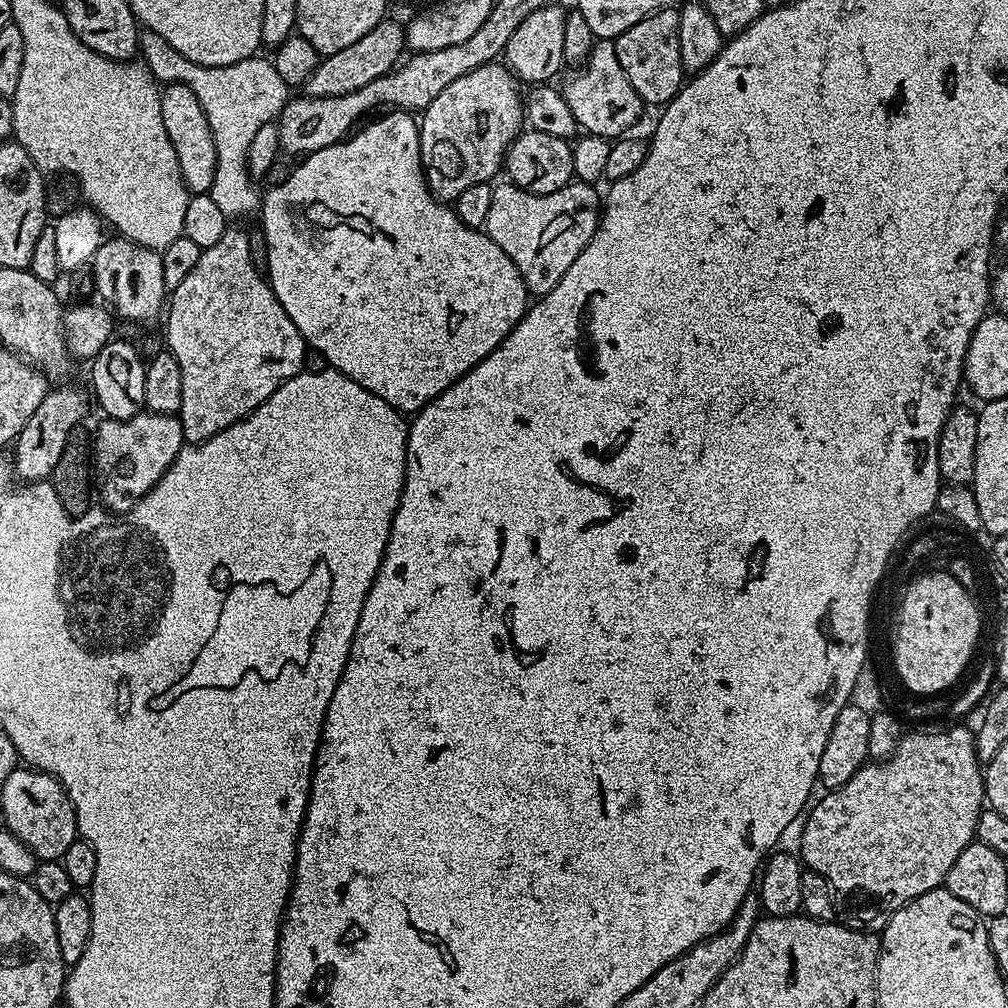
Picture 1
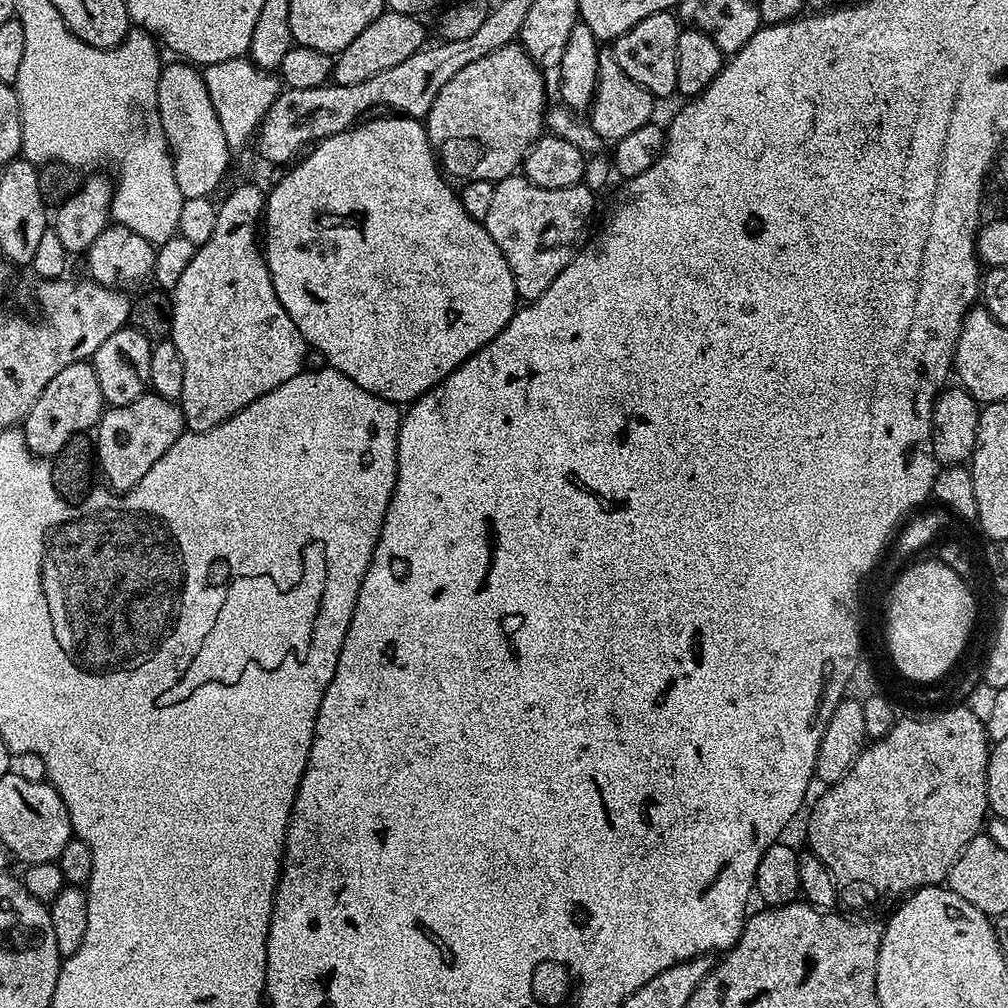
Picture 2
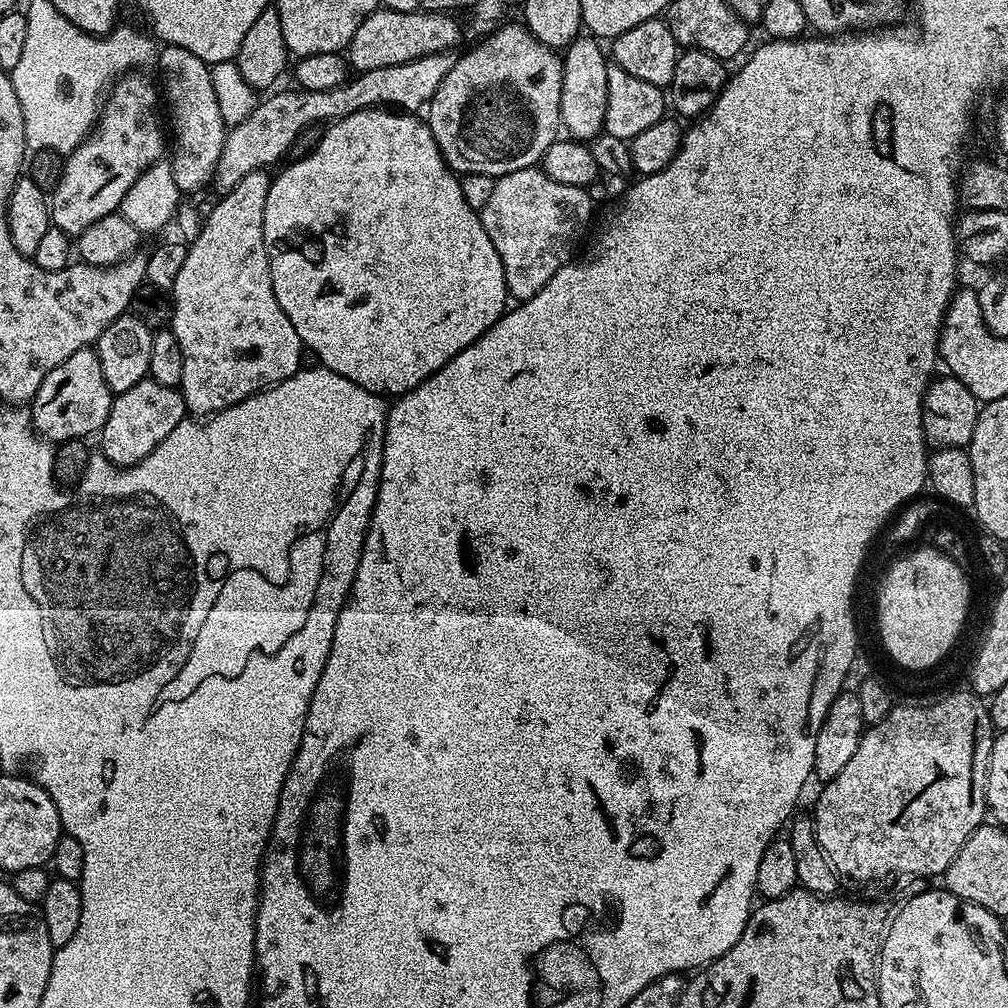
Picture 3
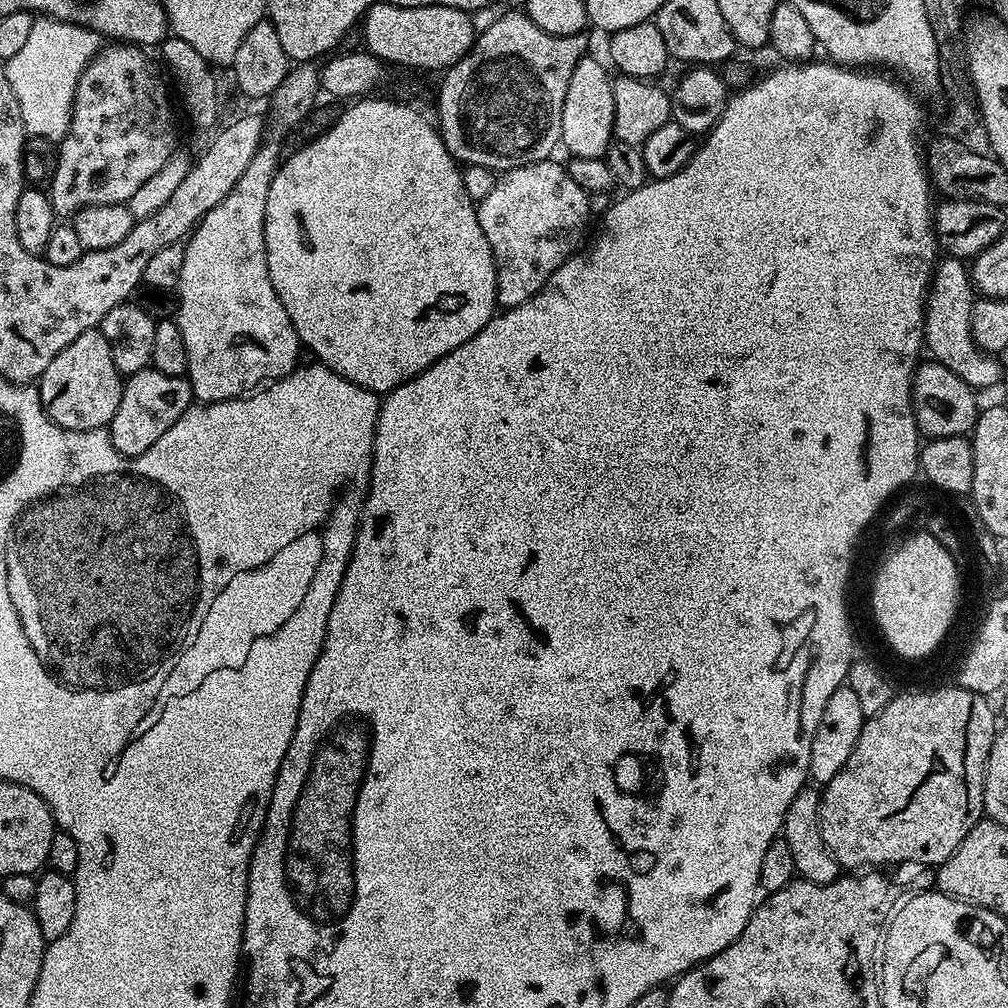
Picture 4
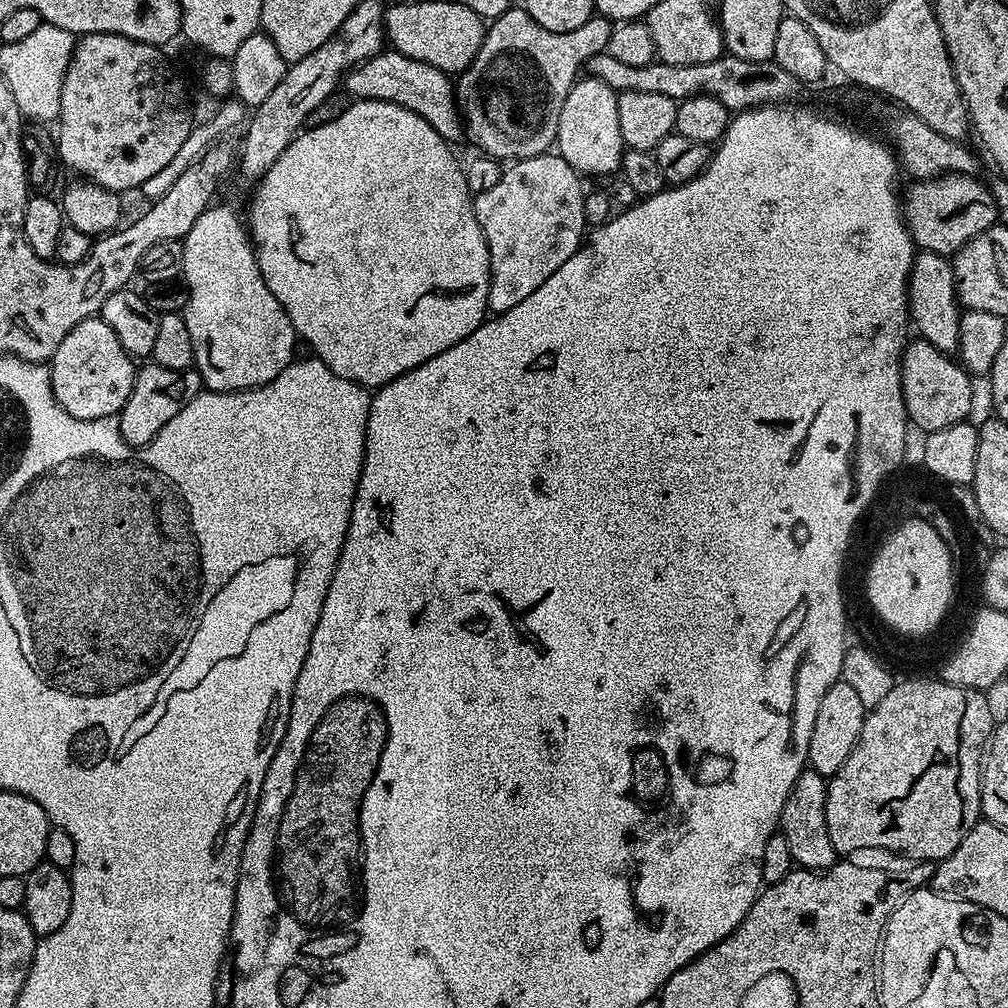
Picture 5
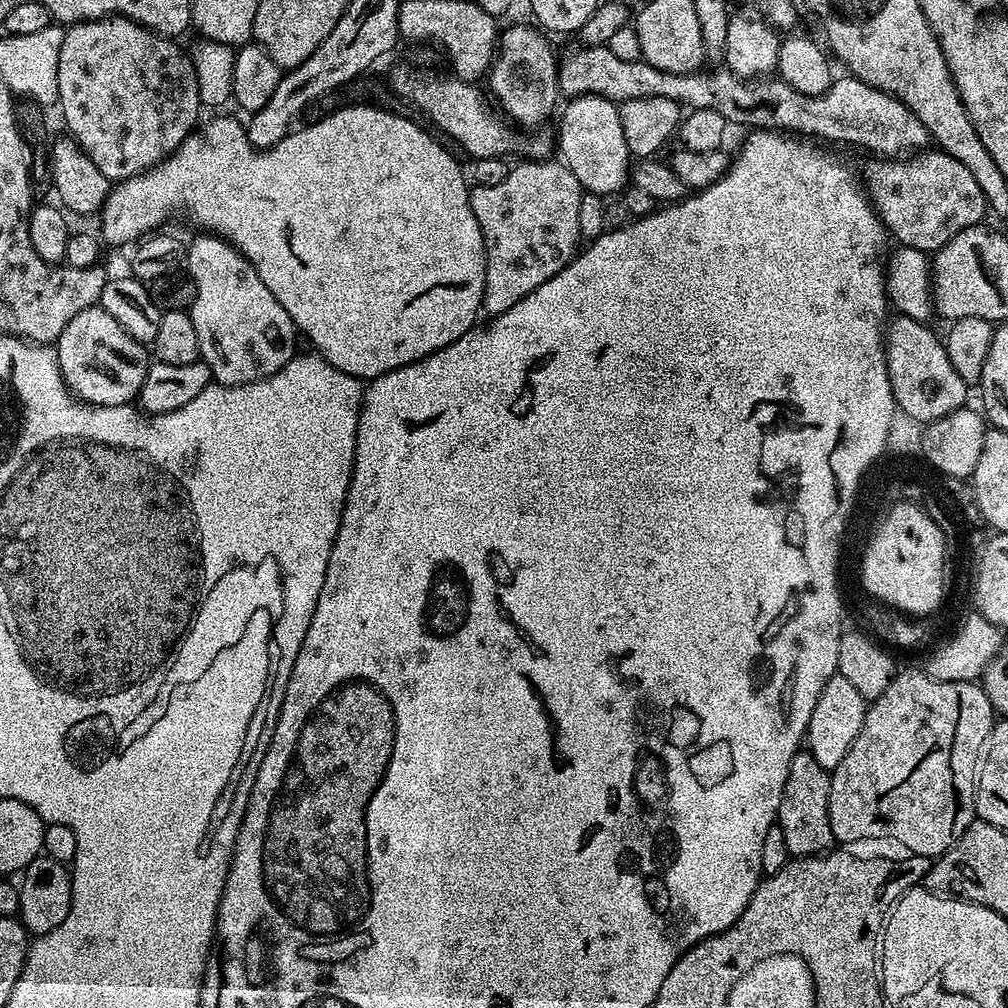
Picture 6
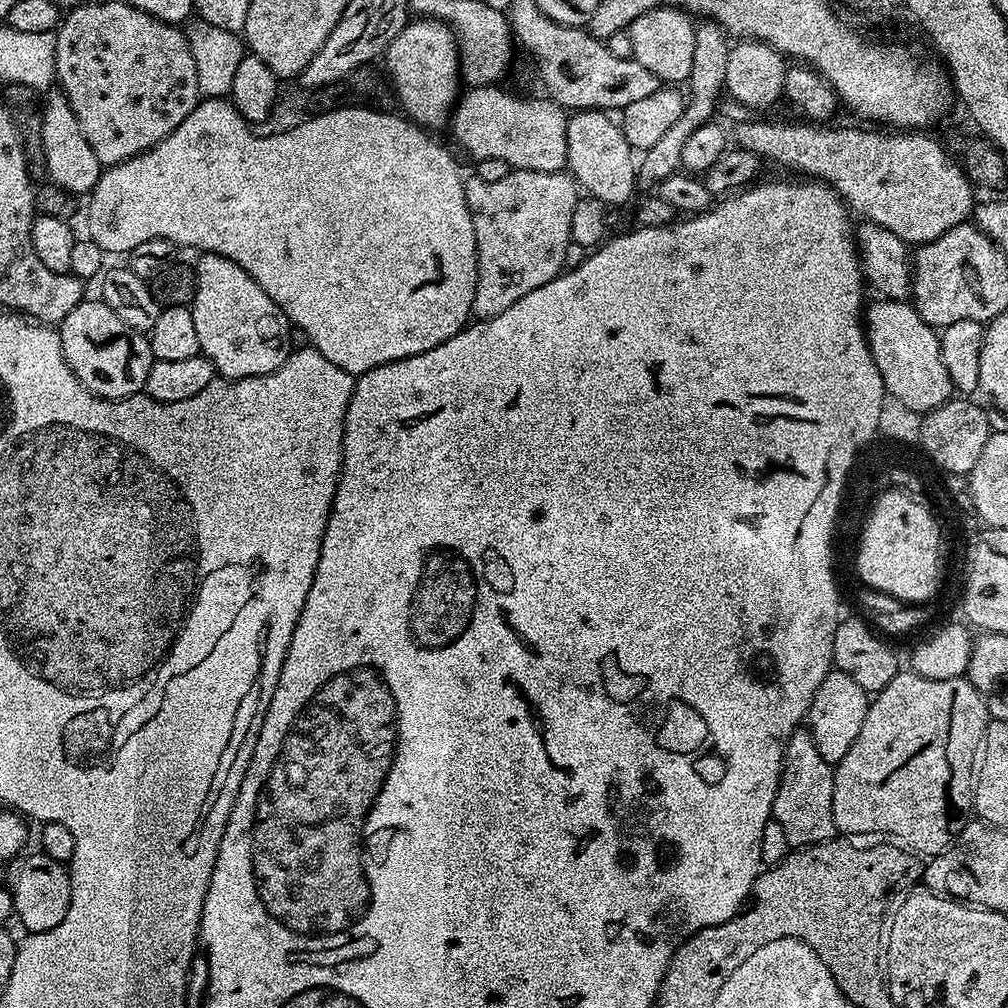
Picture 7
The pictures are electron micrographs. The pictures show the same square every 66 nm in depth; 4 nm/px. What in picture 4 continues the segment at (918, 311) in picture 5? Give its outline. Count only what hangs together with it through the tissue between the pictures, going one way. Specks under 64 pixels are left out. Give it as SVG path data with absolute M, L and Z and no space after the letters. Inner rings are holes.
M945 255L935 265L928 299L924 301L924 348L931 359L954 370L962 382L974 390L992 388L1000 380L1000 364L995 355L984 352L970 334L970 310L974 299L974 285L963 259Z

